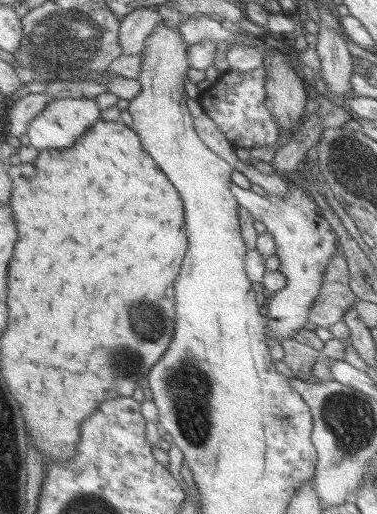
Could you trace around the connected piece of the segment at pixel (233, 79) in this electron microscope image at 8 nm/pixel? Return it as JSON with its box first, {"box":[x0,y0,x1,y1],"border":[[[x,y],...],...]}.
{"box":[198,67,279,148],"border":[[[263,67],[247,72],[229,70],[221,73],[219,79],[205,91],[198,101],[204,112],[217,124],[235,148],[258,148],[278,142],[279,124],[266,105],[266,72]]]}

